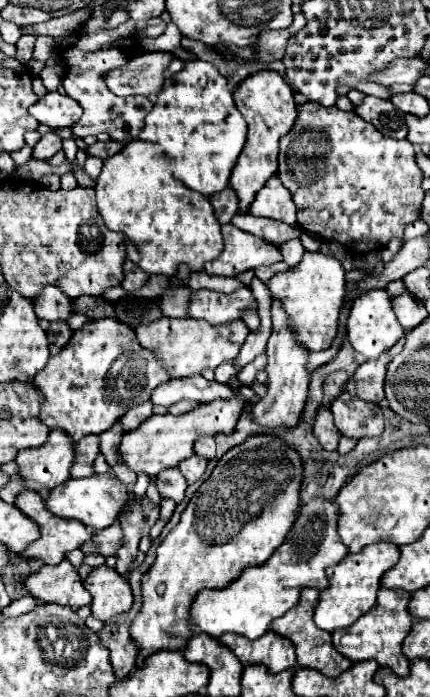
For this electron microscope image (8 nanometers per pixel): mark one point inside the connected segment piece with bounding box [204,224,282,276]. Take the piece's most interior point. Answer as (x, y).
(243, 251)

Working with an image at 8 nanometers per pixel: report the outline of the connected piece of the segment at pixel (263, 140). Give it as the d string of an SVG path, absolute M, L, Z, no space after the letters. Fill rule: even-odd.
M260 70L248 76L248 80L244 80L244 84L240 84L240 88L234 92L234 102L248 124L248 140L232 170L230 186L236 190L238 200L240 200L238 212L246 212L256 192L266 184L270 176L276 174L278 140L280 136L292 130L292 124L296 120L296 104L294 104L292 88L274 70Z

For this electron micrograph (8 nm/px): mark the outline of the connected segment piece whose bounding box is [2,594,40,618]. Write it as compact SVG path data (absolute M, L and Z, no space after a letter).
M22 596L22 598L18 598L18 600L14 600L8 608L4 608L4 618L12 618L12 616L20 616L20 614L26 614L26 612L30 612L30 610L34 610L36 606L38 606L40 602L38 600L32 600L32 596Z

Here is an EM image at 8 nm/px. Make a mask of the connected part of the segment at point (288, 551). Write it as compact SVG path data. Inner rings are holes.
M316 498L300 508L300 514L286 538L266 564L246 568L240 578L220 590L200 590L190 606L190 620L200 630L218 640L226 632L256 640L266 634L272 620L280 618L286 610L296 606L302 588L324 590L328 586L326 568L336 566L346 556L346 546L336 534L338 506L332 500Z

